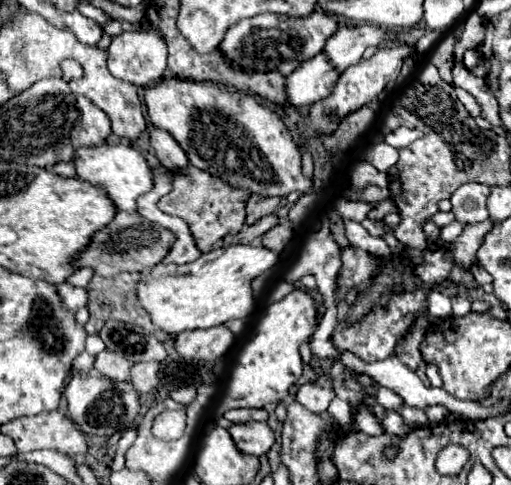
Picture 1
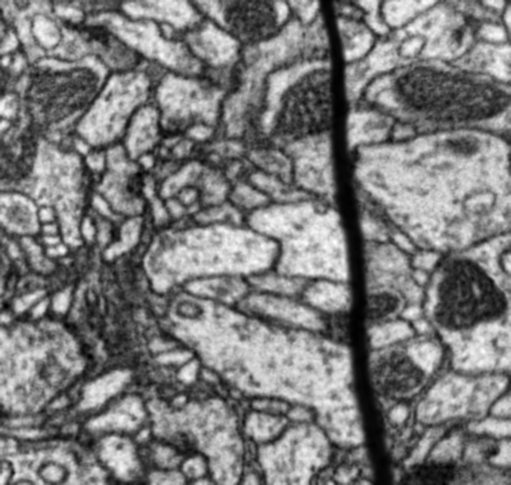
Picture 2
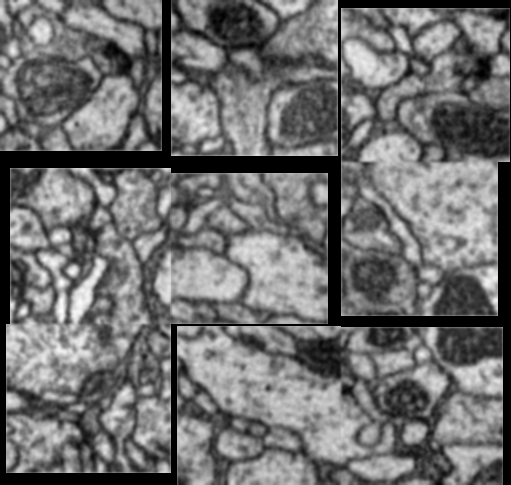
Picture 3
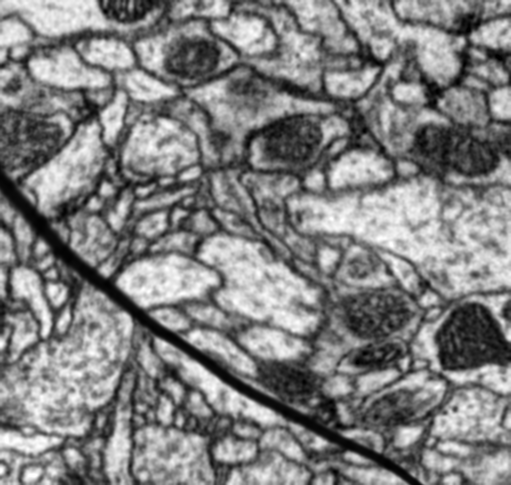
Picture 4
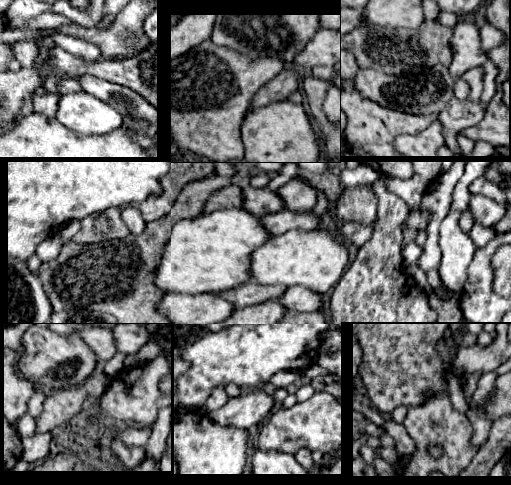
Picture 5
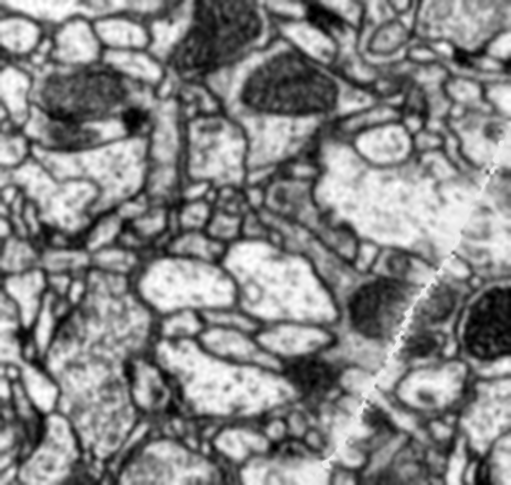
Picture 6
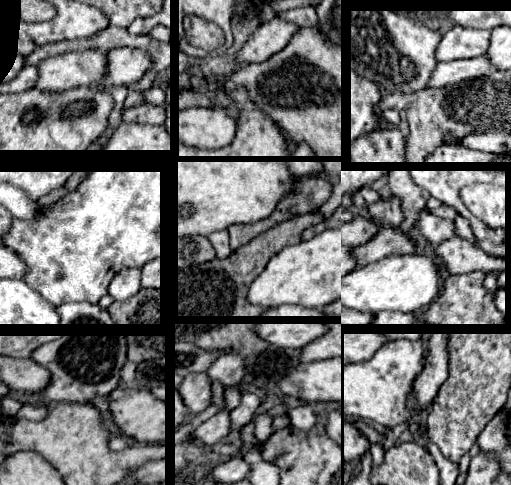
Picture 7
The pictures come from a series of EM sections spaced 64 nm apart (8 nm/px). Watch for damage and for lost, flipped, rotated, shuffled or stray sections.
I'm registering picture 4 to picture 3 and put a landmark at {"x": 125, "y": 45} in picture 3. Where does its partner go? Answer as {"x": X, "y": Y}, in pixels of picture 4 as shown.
{"x": 100, "y": 93}

